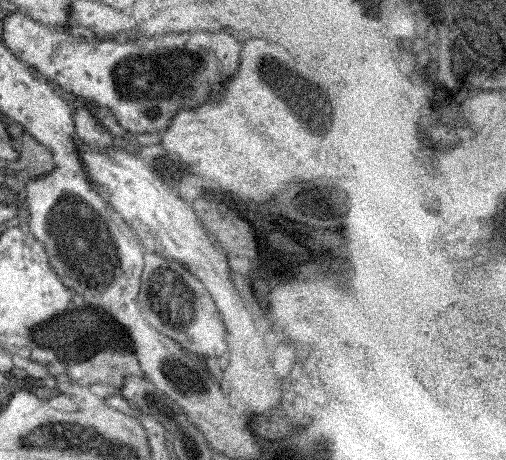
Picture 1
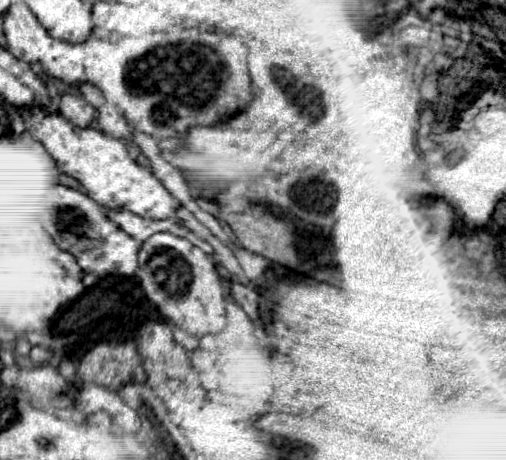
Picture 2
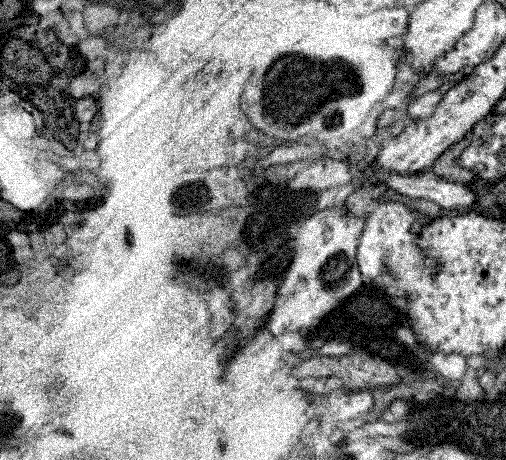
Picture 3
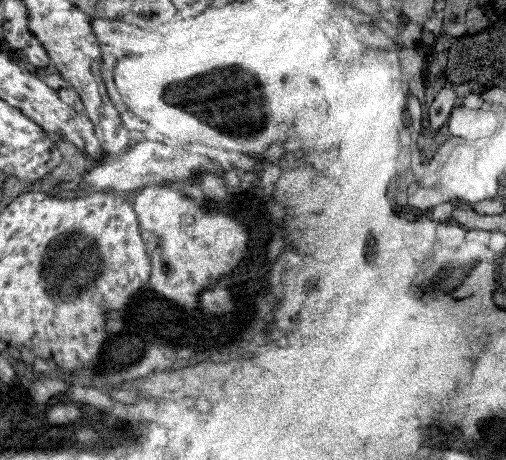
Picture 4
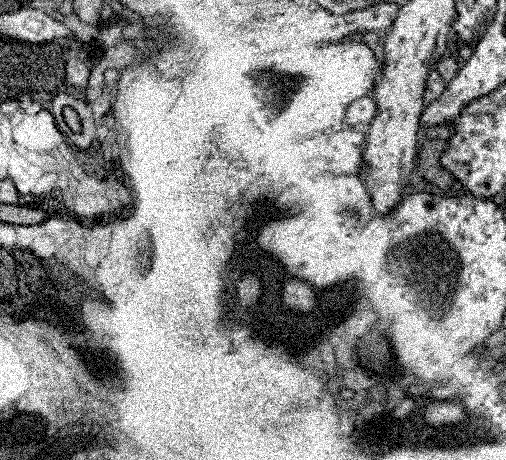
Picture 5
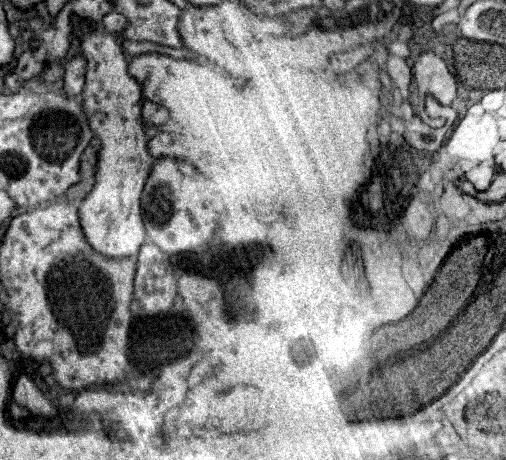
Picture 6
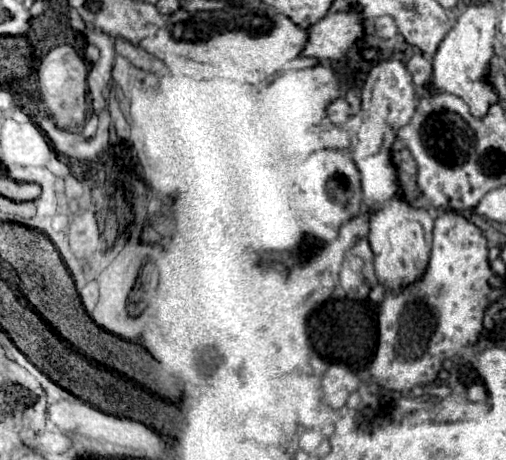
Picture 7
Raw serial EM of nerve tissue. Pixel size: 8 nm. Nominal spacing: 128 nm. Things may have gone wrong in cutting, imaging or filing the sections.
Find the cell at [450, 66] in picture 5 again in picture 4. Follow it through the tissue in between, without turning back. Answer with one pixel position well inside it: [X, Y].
[56, 82]

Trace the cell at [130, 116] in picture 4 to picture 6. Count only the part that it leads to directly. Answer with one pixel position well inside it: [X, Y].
[155, 115]

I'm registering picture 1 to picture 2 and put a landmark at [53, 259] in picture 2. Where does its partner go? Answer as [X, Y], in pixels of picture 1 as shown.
[59, 277]

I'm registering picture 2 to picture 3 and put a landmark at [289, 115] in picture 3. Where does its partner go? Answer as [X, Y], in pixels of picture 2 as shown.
[218, 113]

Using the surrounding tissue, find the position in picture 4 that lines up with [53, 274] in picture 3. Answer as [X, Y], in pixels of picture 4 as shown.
[458, 282]

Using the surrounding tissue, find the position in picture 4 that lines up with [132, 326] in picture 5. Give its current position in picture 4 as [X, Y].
[378, 325]

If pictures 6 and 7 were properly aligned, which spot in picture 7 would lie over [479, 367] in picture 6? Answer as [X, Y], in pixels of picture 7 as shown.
[31, 361]

